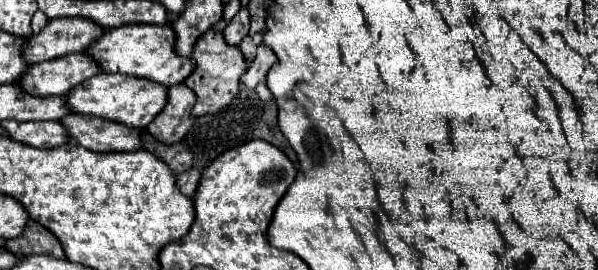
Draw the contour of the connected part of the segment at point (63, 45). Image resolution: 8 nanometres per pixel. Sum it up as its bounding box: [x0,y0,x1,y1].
[24,17,106,63]

